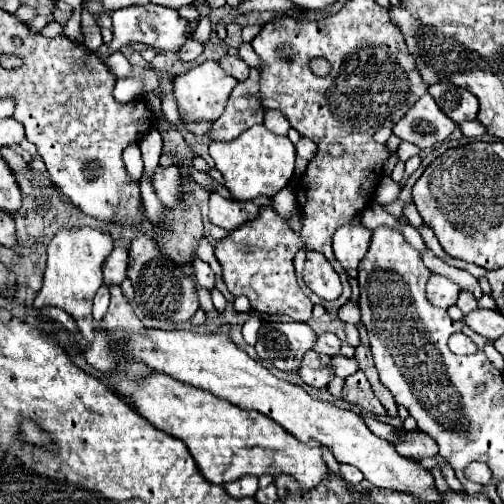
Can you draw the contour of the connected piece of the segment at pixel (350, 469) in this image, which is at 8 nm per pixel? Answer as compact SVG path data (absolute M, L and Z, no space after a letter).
M339 465L339 471L345 477L345 481L349 481L349 483L363 481L363 473L359 469L355 469L353 465Z

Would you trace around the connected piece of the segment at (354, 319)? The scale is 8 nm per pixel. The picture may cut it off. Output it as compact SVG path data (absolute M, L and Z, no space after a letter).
M347 301L341 309L339 309L339 319L341 321L349 321L349 323L359 323L361 315L359 315L359 307L353 301Z

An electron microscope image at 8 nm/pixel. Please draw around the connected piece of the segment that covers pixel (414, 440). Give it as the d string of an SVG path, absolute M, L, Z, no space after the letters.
M403 427L397 429L399 433L399 441L393 441L391 445L395 447L397 453L401 453L401 457L407 459L423 459L423 457L435 457L437 455L437 443L427 437L427 433L423 431L407 431Z

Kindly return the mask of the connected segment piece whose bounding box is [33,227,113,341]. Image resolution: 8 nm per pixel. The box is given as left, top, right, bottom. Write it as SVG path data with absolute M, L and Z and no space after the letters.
M61 227L47 247L47 269L43 287L35 297L35 309L41 305L57 305L73 315L79 331L87 341L93 337L93 317L91 317L91 301L95 291L103 285L101 263L113 249L113 237L107 231L91 229L91 227Z

